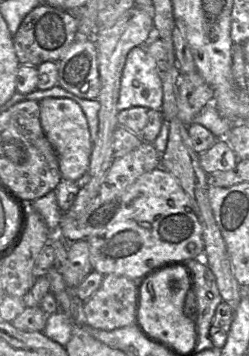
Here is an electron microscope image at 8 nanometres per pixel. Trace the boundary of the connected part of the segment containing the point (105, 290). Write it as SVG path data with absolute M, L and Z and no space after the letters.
M104 275L98 290L83 303L86 324L104 331L130 326L135 299L134 282L124 276Z

